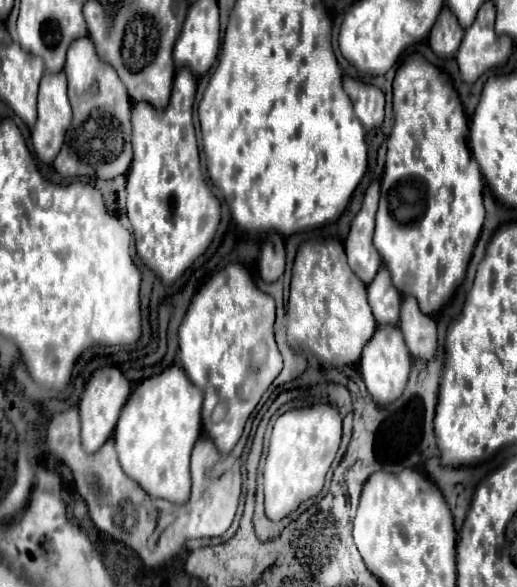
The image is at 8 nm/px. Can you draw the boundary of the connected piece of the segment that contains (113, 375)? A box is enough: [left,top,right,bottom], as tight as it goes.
[78,365,130,453]

